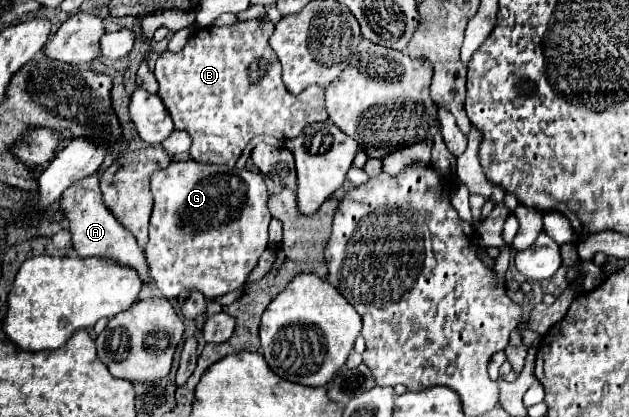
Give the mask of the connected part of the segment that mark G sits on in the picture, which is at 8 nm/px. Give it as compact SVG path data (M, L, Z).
M172 161L168 167L150 177L154 209L150 217L150 239L144 249L150 277L160 289L162 297L176 299L184 289L196 289L210 301L218 295L242 287L250 271L258 265L260 255L268 247L268 225L272 215L268 211L268 191L264 177L250 169L230 169L226 165Z

